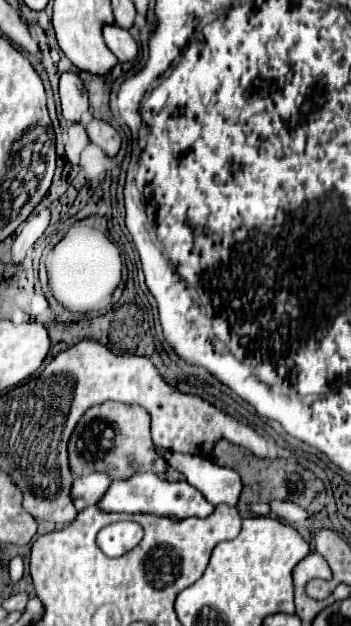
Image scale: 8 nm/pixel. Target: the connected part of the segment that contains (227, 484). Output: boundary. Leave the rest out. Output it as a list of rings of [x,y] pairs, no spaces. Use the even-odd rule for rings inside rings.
[[[156,446],[156,452],[164,454],[164,458],[168,458],[168,462],[172,462],[172,466],[176,466],[176,470],[182,472],[186,480],[206,496],[208,502],[212,502],[214,506],[222,502],[236,506],[238,496],[242,492],[242,480],[238,472],[194,454],[172,452],[160,446]]]

